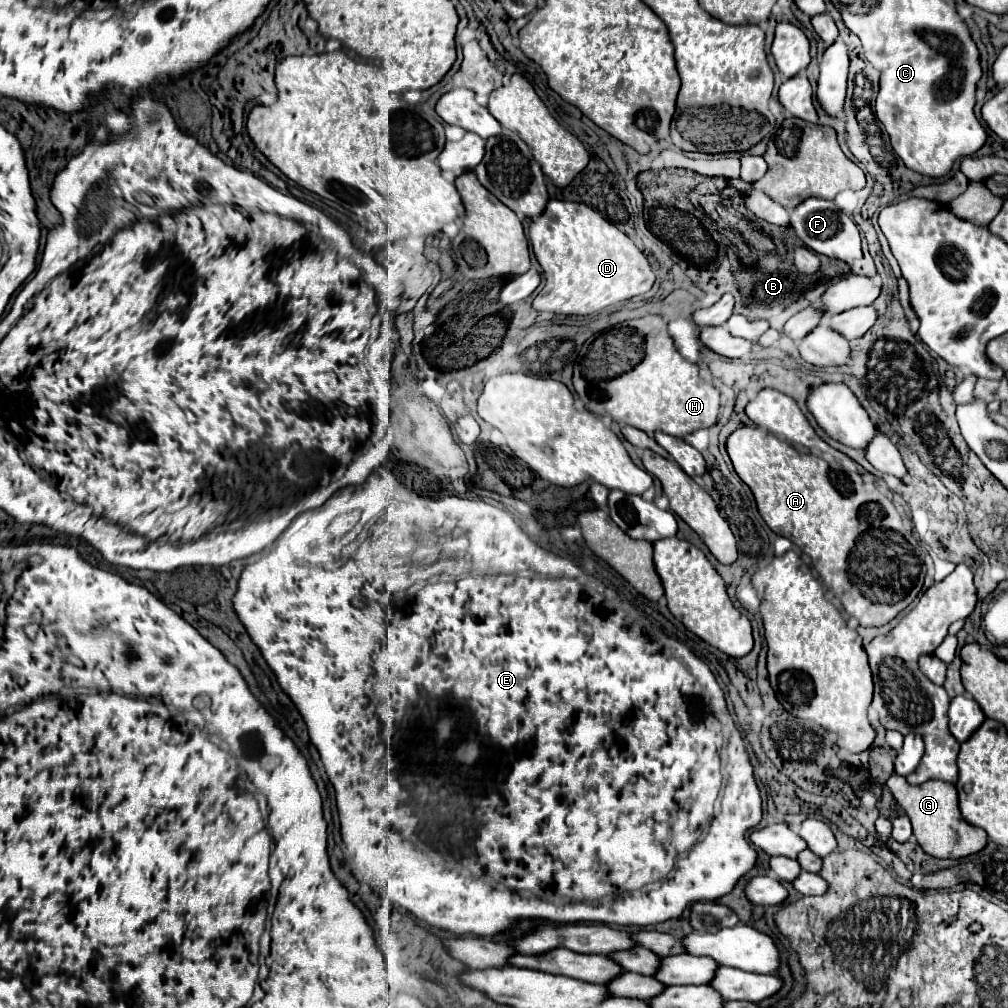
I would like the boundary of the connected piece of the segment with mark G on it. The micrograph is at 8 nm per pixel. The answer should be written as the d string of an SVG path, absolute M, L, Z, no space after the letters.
M890 775L886 781L890 793L894 795L896 803L906 811L914 837L918 845L932 857L938 859L962 859L982 851L988 843L988 837L982 829L968 825L958 809L958 791L952 783L946 781L928 781L922 785L910 785L900 775Z

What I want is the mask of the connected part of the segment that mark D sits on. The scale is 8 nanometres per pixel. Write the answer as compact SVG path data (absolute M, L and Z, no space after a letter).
M550 199L544 213L532 219L528 235L546 279L544 289L532 303L538 311L590 315L612 303L642 295L654 283L654 273L644 253L628 235L588 205Z

